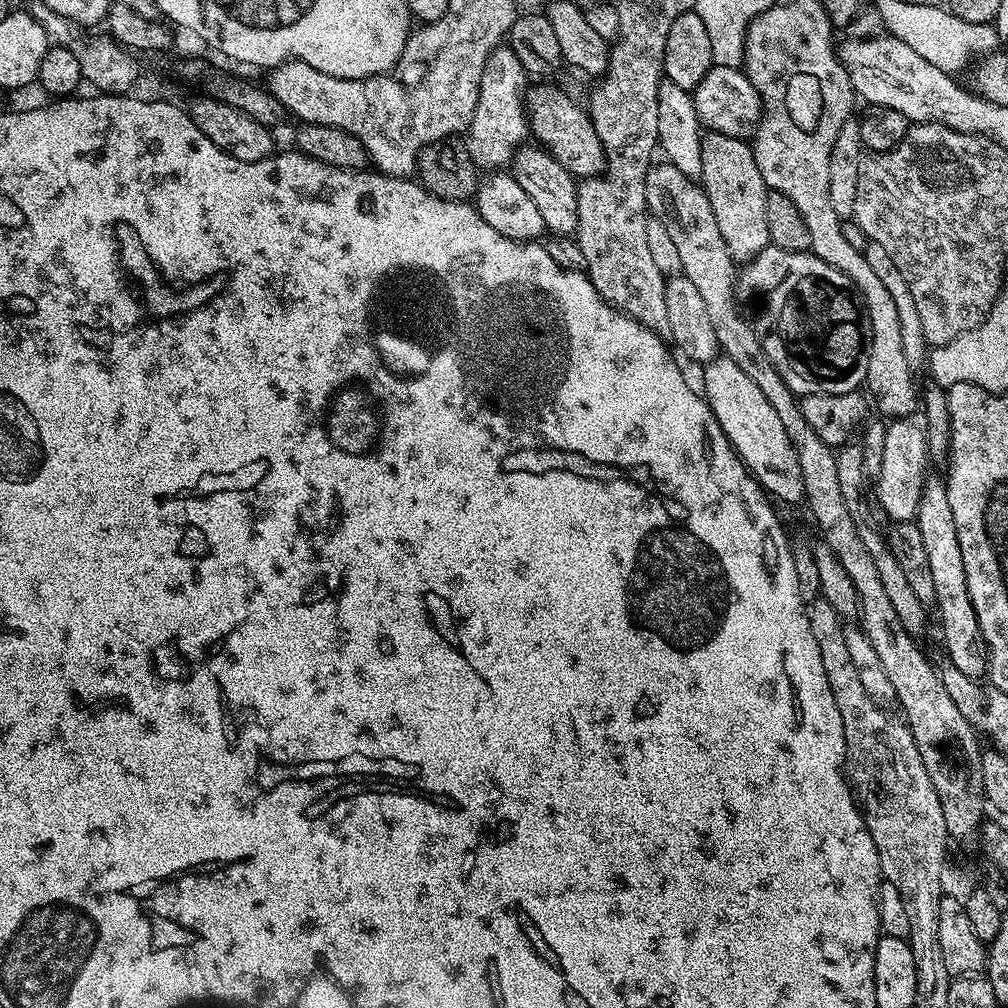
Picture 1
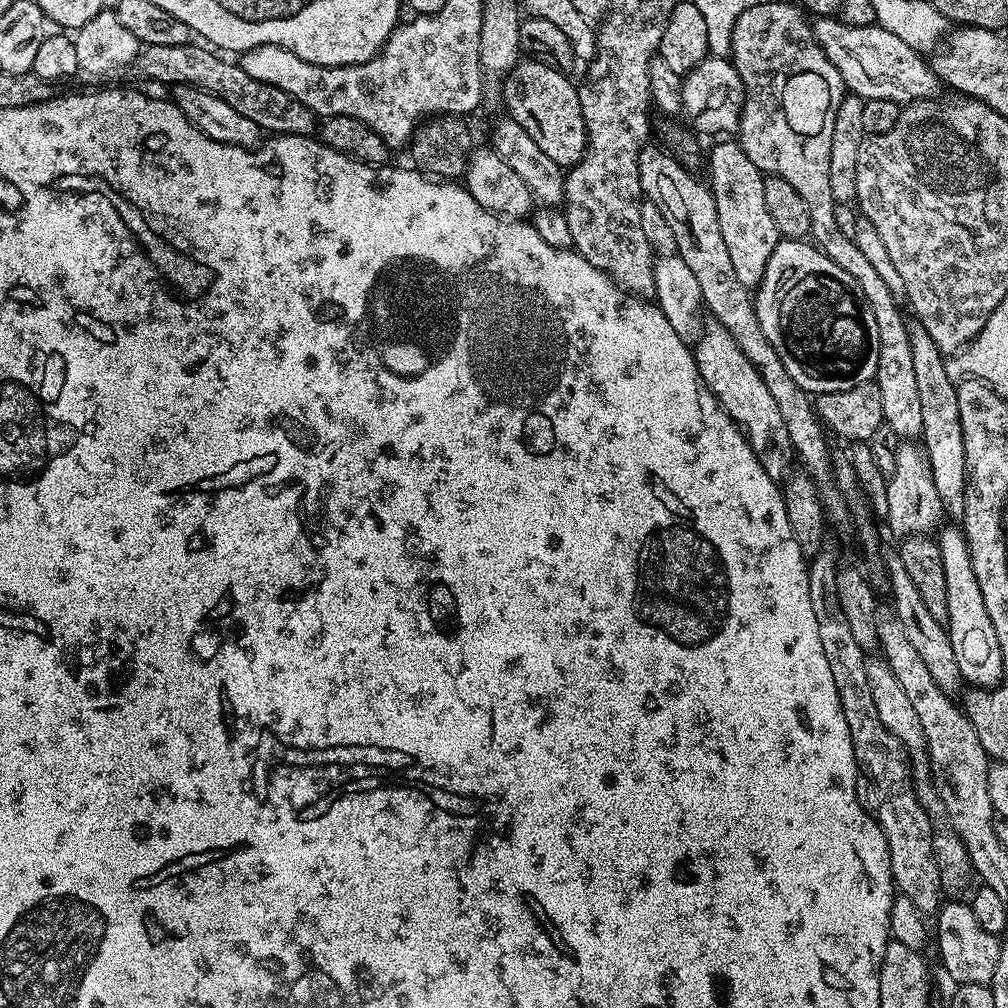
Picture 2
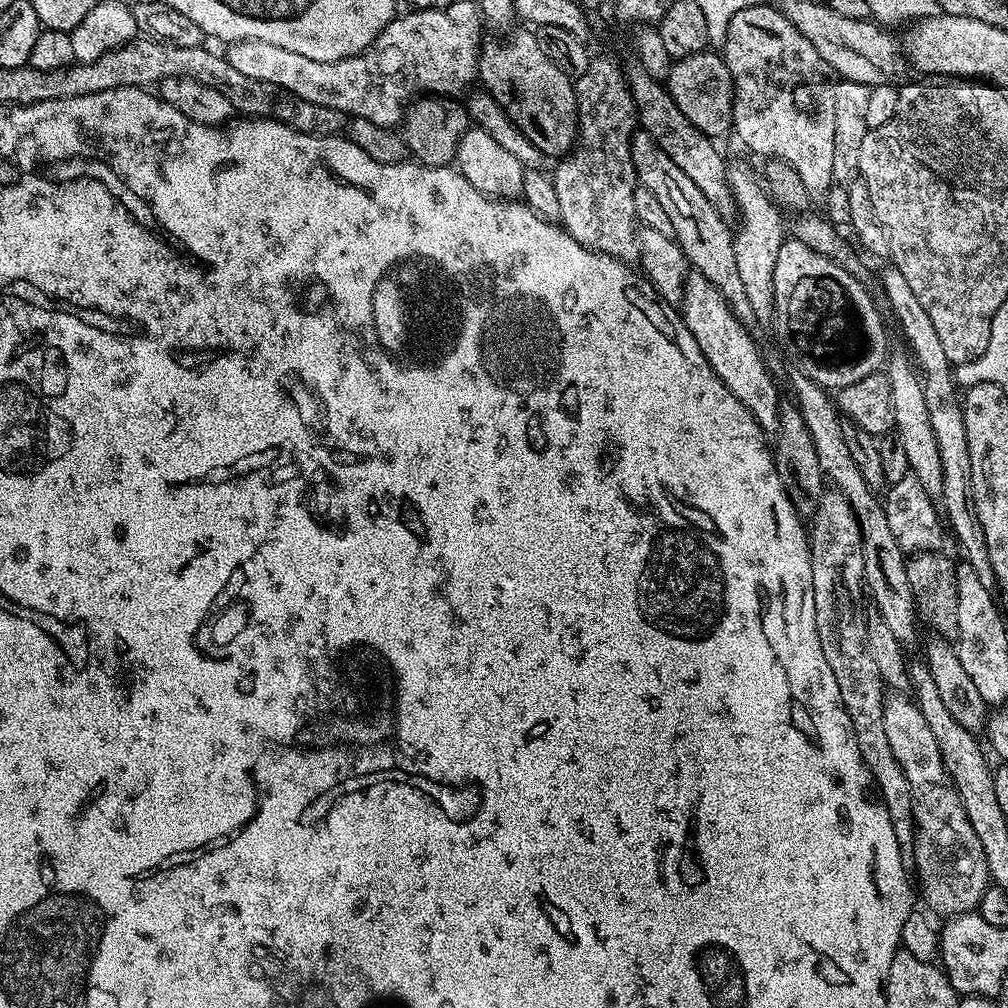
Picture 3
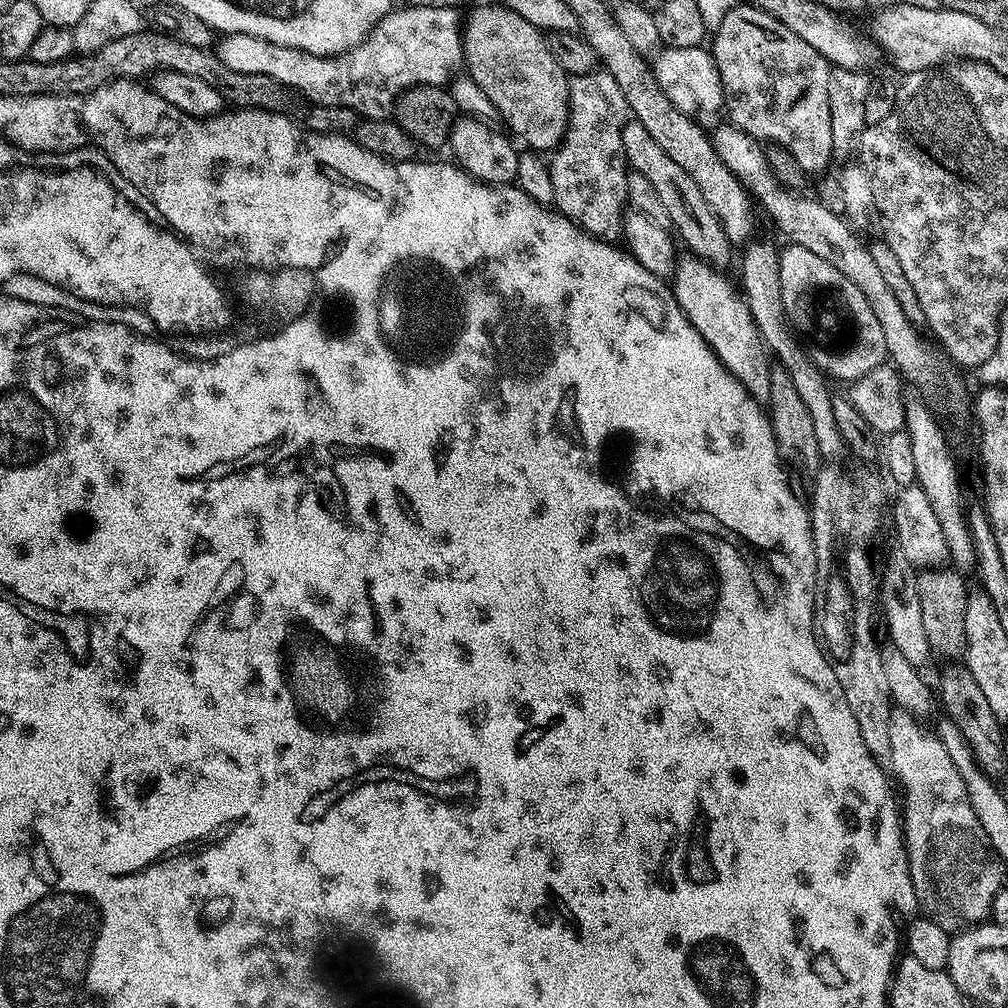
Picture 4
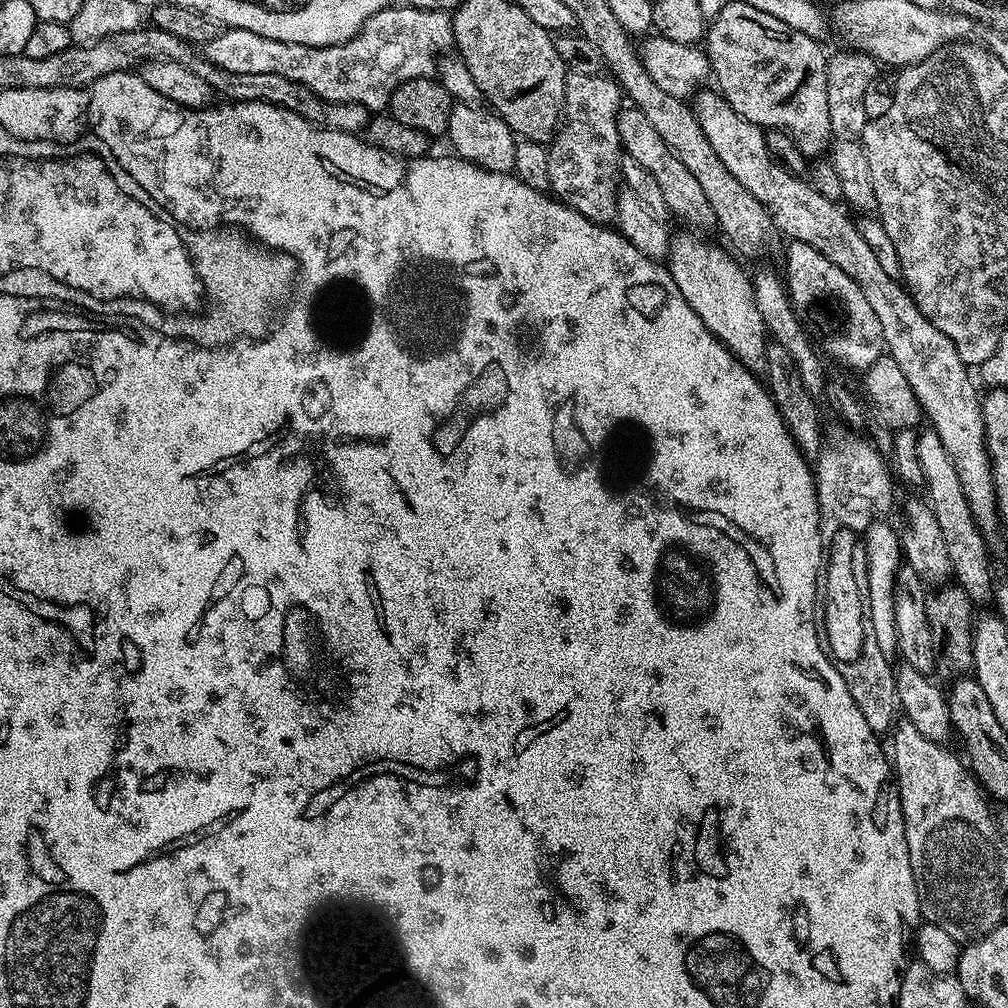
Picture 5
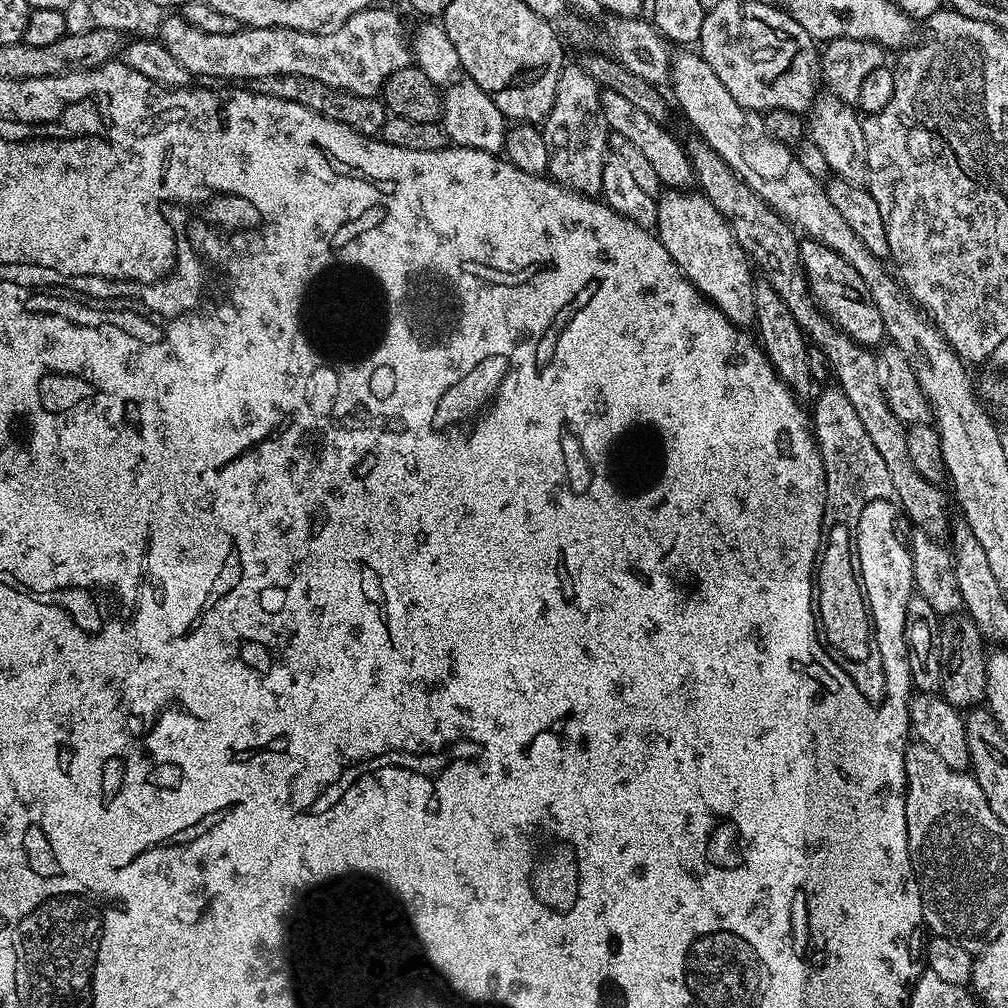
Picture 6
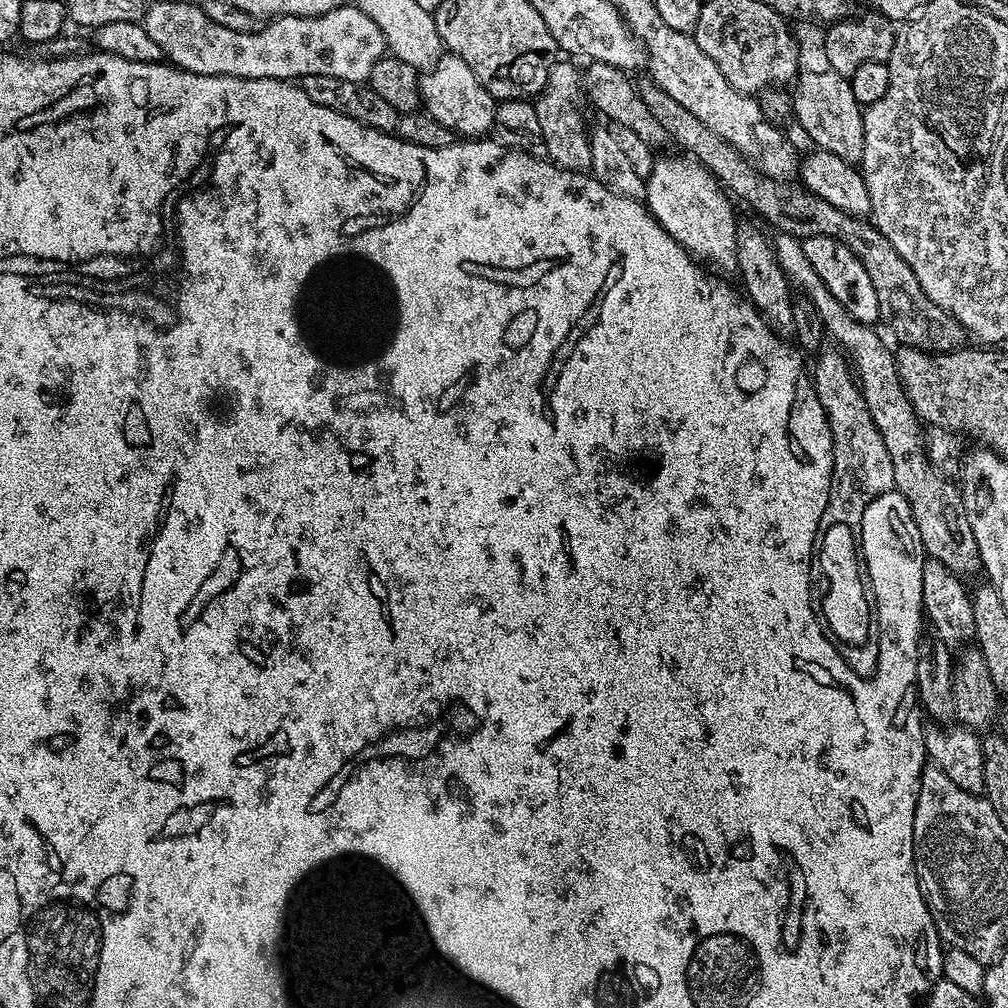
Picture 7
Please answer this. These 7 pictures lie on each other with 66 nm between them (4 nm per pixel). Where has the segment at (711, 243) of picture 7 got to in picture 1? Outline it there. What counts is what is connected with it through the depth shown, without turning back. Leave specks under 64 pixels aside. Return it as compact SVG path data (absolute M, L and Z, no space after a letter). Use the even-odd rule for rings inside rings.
M723 354L703 365L702 372L702 395L714 418L718 418L718 426L722 426L726 438L752 477L769 497L785 500L788 504L801 503L804 500L804 482L802 466L798 466L798 454L790 442L790 434L786 434L786 426L782 426L774 406L766 402L762 390L758 390L757 384L729 356Z

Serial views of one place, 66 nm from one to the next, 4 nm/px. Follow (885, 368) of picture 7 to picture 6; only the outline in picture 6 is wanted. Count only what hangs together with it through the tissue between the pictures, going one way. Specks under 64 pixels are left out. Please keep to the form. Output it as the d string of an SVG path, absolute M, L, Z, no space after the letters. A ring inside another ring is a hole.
M692 138L692 141L687 141L686 151L699 191L703 192L704 197L712 203L714 210L718 210L718 214L726 218L730 230L734 230L734 238L738 238L749 261L759 271L760 268L764 271L761 272L763 279L767 280L771 288L778 290L778 298L782 298L790 314L794 314L794 322L798 322L798 326L810 337L813 345L825 352L834 380L836 376L835 383L840 392L846 394L846 398L850 398L850 406L854 406L854 414L858 414L866 434L870 434L870 442L874 442L878 454L882 454L882 462L886 462L892 490L903 515L911 523L913 520L916 523L915 527L927 536L943 537L943 532L945 535L949 531L950 519L948 520L948 500L940 489L942 487L939 483L927 481L908 458L908 428L892 413L882 386L878 386L876 352L871 347L850 339L814 303L802 266L801 237L797 229L793 228L787 220L783 220L758 194L754 194L754 190L750 190L750 186L746 186L746 182L741 180L730 166L726 166L726 162L722 162L722 158L707 142Z

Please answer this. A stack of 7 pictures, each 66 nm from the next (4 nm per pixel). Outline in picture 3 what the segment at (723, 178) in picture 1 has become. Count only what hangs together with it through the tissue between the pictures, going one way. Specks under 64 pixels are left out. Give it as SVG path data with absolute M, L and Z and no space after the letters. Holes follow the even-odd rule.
M748 168L728 169L728 186L732 191L735 211L740 214L740 225L735 225L732 241L734 242L734 258L738 262L738 274L742 286L746 289L746 298L754 309L757 321L768 322L775 312L774 306L774 265L778 263L778 250L782 250L786 233L780 221L782 212L776 207L761 183Z

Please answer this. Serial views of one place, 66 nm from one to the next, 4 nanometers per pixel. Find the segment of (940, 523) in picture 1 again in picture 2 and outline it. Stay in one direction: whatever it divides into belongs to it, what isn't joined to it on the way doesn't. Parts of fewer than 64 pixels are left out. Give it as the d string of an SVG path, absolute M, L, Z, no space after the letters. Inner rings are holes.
M959 527L939 529L940 536L935 537L942 556L942 574L946 574L946 602L948 603L948 619L946 627L950 642L953 643L954 655L957 658L961 678L973 688L992 689L1005 679L1002 670L1002 650L998 646L998 634L994 632L994 622L990 622L990 614L986 614L986 602L982 602L982 590L978 590L978 578L974 578L972 555L968 549L968 538Z

